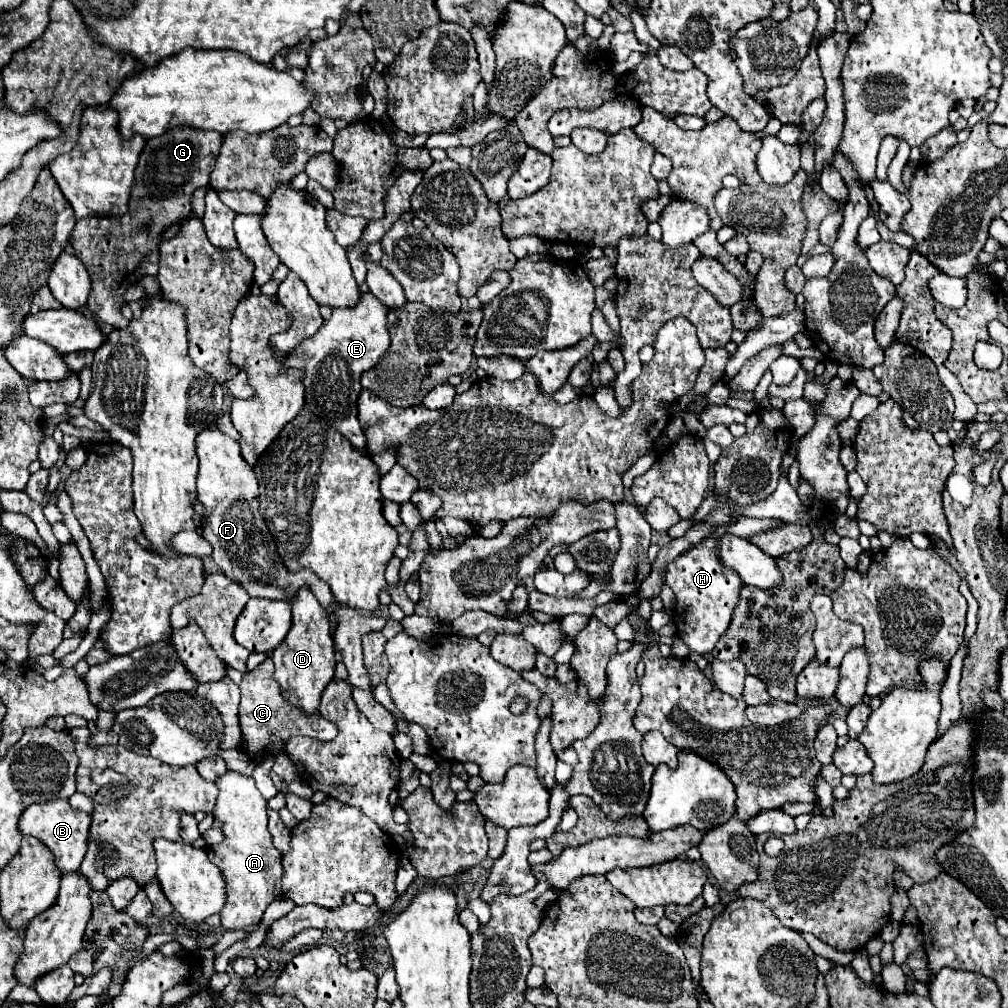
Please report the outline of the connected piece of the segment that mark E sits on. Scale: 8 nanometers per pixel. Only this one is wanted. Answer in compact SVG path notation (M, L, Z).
M362 293L356 307L332 311L332 317L324 321L320 331L304 339L286 359L286 367L304 371L302 385L306 387L304 397L310 413L320 417L328 427L334 427L356 449L366 449L366 437L358 423L360 377L364 371L370 371L390 347L386 313L388 309L372 293Z

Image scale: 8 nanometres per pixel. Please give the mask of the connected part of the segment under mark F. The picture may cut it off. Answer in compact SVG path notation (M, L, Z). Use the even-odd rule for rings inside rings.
M206 427L206 431L198 433L196 455L200 459L200 473L196 481L198 501L204 505L202 537L212 545L212 559L220 571L240 583L250 597L288 599L302 585L308 585L322 607L334 611L336 603L330 587L326 587L324 581L320 581L312 571L304 569L288 573L282 565L266 521L258 509L258 479L250 465L246 465L240 457L240 445L232 437L224 435L218 427Z

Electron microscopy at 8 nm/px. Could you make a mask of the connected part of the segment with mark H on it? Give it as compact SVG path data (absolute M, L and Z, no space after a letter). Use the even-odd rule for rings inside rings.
M742 517L730 525L716 527L710 533L710 537L706 537L700 545L690 547L686 555L680 555L678 559L674 559L674 563L670 563L670 567L666 567L664 579L676 595L674 625L678 629L680 639L688 645L690 651L706 655L714 649L714 645L730 625L734 607L738 605L740 589L744 587L742 579L738 579L738 575L734 575L730 567L722 567L722 563L718 563L718 539L722 539L722 535L738 535L738 537L750 539L756 533L774 531L774 529L780 529L782 525L784 525L782 519Z

